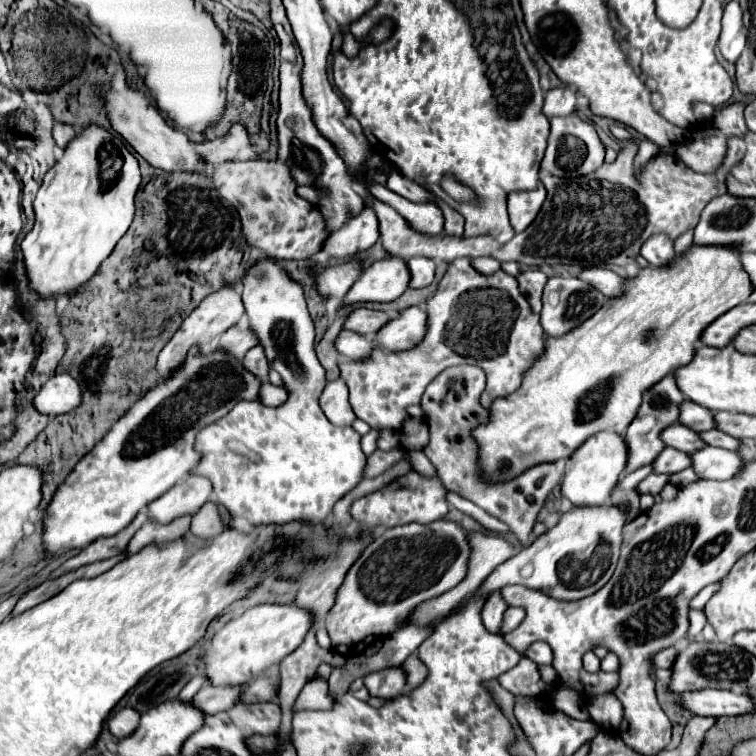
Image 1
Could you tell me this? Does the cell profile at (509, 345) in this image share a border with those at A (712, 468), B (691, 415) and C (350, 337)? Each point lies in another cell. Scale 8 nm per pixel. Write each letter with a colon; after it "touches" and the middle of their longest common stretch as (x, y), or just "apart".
A: apart
B: apart
C: touches (362, 359)

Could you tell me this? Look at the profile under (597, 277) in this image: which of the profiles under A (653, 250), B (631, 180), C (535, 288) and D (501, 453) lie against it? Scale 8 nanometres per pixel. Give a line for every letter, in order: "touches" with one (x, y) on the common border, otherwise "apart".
A: apart
B: touches (596, 265)
C: apart
D: touches (622, 295)

